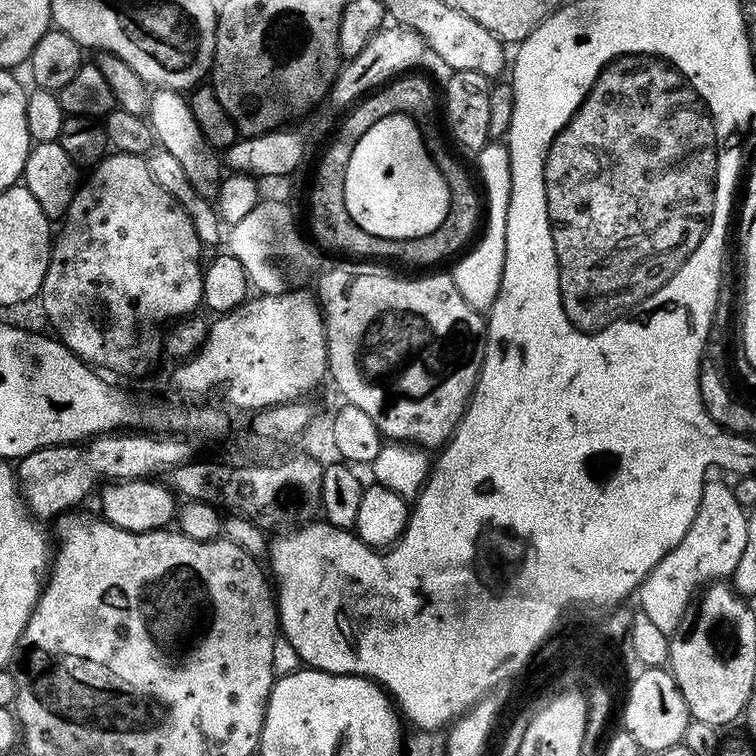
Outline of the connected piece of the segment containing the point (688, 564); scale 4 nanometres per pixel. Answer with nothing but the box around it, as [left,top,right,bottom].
[638,479,748,636]

